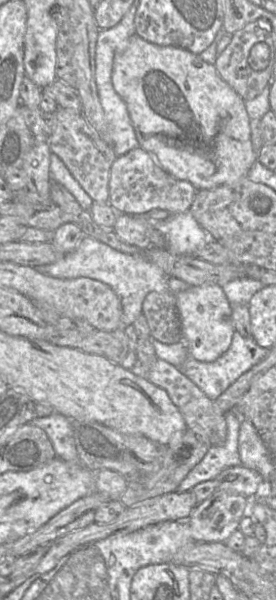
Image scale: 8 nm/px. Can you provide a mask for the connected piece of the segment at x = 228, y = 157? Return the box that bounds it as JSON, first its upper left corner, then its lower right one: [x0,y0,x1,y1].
[112,34,258,190]

